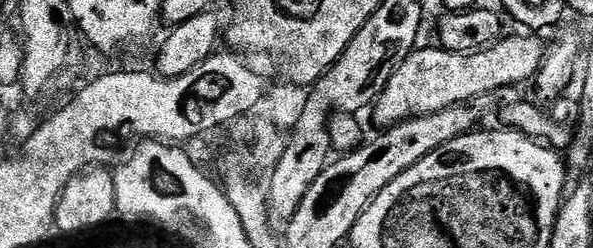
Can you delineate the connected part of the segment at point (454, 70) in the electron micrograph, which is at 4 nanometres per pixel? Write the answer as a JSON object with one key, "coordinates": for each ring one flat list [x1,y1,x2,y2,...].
{"coordinates":[[522,34,516,35,515,38,503,36,494,45,473,54,453,54,441,48,433,48,434,50,416,48,394,69,394,75,386,81,386,86,373,103,372,111,374,110,374,118,379,122,379,127,397,126,398,123,407,122,410,118,435,114,452,104,479,98,481,94,498,94,509,86,518,86,521,82,529,83,544,65,544,53,542,54,542,42,538,39,541,37]]}

